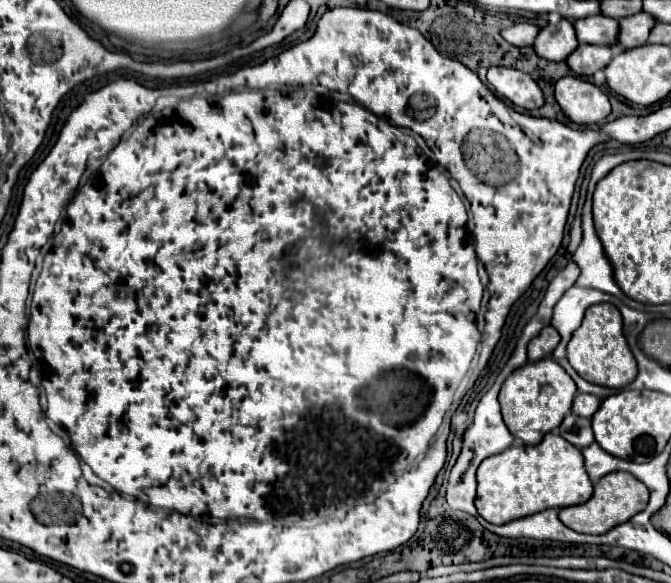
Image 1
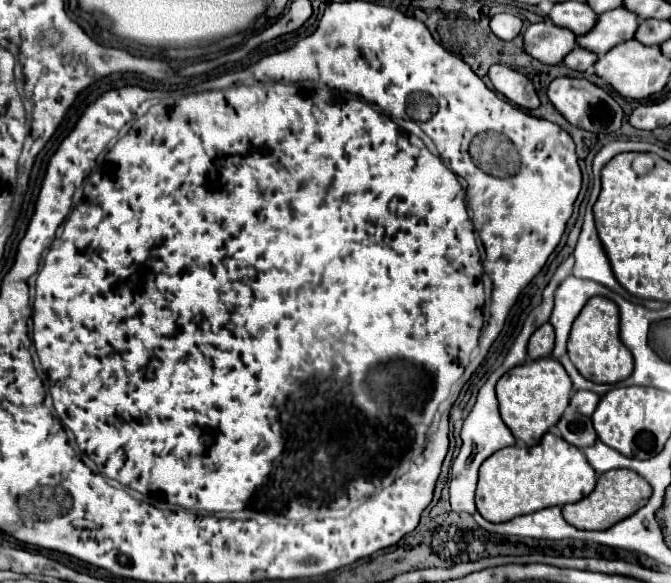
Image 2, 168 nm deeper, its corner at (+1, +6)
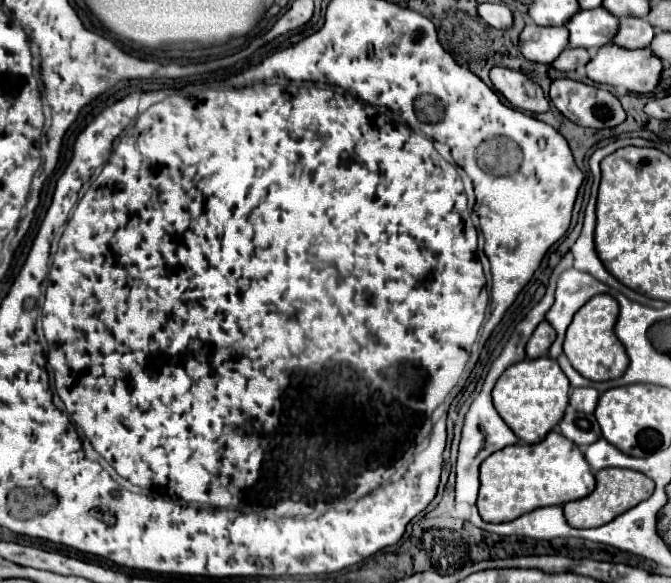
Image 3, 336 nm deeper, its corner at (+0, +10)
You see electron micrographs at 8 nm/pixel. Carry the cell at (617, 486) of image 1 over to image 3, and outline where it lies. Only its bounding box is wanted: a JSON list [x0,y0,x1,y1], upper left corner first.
[564,468,654,528]

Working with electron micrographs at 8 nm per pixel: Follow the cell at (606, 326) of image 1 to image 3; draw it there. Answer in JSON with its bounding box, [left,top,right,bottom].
[564,294,628,382]

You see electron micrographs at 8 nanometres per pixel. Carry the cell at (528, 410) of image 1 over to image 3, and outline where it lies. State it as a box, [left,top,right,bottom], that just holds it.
[492,356,570,444]

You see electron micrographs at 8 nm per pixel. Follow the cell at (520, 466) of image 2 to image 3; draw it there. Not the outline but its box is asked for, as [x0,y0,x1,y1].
[478,432,594,522]

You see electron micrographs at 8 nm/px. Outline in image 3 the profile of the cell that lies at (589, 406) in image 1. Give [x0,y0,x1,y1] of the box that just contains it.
[570,388,598,414]

